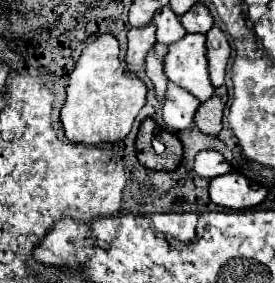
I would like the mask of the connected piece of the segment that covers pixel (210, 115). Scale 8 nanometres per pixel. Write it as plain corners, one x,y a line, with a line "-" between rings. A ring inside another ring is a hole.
221,86
213,92
213,96
207,102
201,102
201,106
195,112
195,124
201,132
217,136
221,132
221,116
223,108
227,104
227,88

